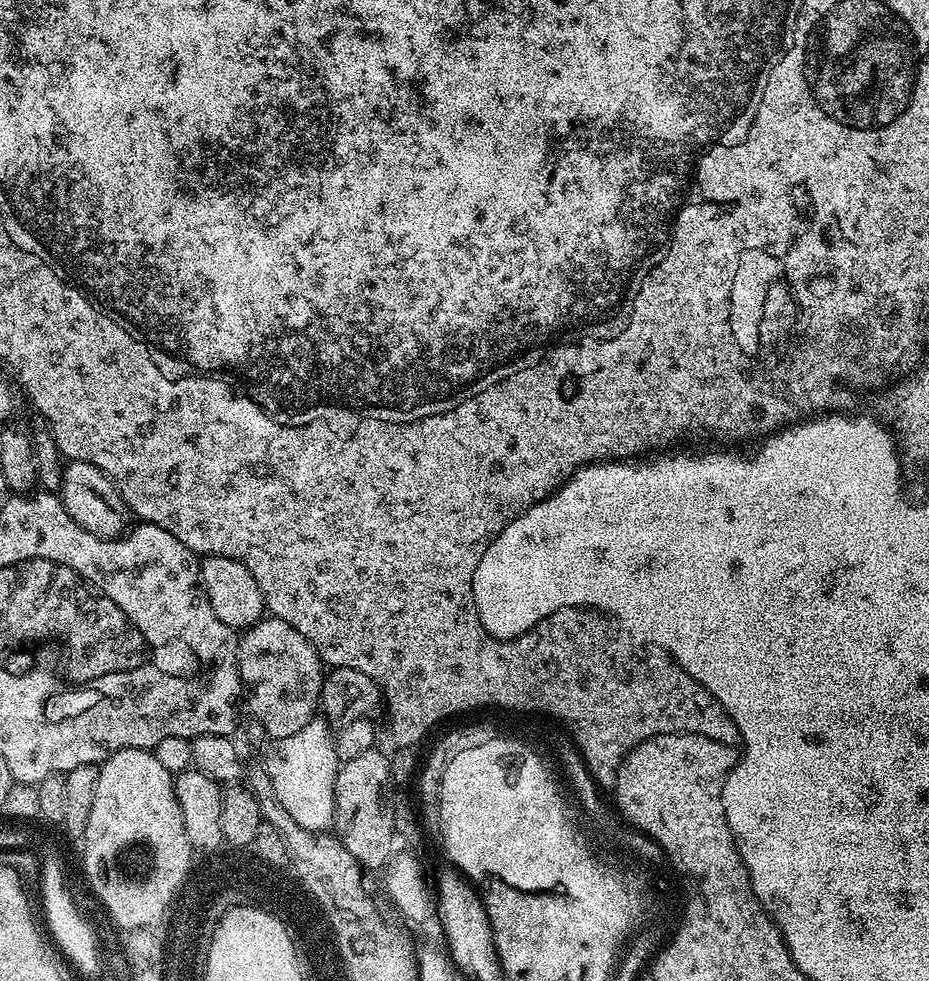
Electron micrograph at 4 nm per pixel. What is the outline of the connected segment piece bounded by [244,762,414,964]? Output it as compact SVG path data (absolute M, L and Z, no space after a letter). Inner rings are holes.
M256 762L256 765L252 767L249 765L244 780L247 787L255 794L261 821L274 826L282 835L288 861L296 870L295 877L312 885L315 882L322 882L322 878L324 878L324 892L320 892L318 888L313 888L313 890L318 896L322 896L324 902L329 900L332 902L336 949L343 955L344 961L350 962L350 964L352 962L360 964L360 960L366 960L366 958L370 960L378 952L386 954L390 950L398 950L396 956L402 956L400 946L414 946L413 939L406 935L404 930L386 926L385 920L366 890L364 869L357 859L342 846L342 842L336 835L329 831L309 832L304 827L298 826L294 818L282 808L277 794L274 793L272 779L266 774L261 763Z

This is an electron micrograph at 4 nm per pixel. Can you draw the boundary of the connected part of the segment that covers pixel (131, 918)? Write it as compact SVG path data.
M143 748L118 750L99 769L94 806L90 806L90 822L86 822L88 872L120 923L155 922L188 866L186 826L182 826L174 776Z

